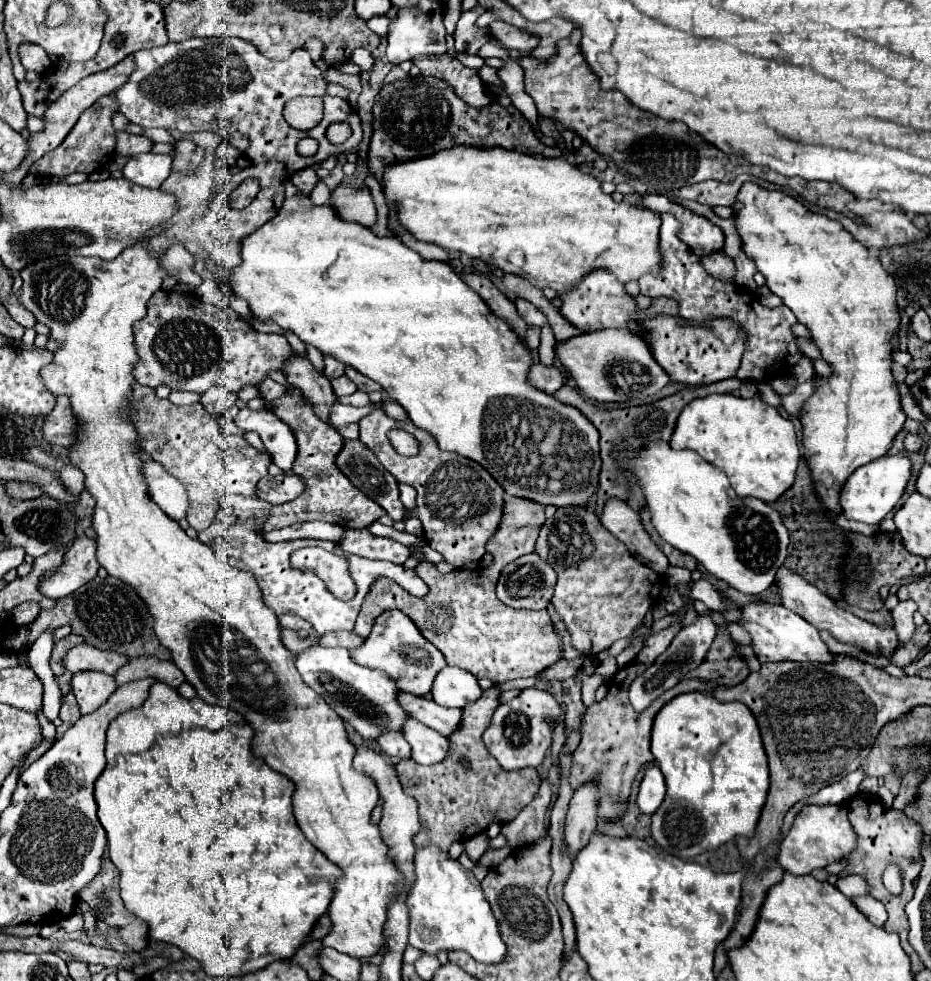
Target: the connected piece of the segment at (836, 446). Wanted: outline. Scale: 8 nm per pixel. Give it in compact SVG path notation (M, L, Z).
M744 182L742 188L738 190L738 204L742 204L742 206L734 210L732 220L734 220L734 224L736 224L738 236L742 238L742 250L744 250L746 256L756 264L758 272L764 274L766 286L768 286L776 296L780 296L782 302L794 312L794 316L798 318L798 322L804 324L804 326L812 332L814 344L820 348L822 358L824 358L826 362L830 362L832 372L834 372L834 376L832 376L830 380L818 378L818 390L816 390L814 396L812 396L810 400L806 400L806 404L802 406L802 418L800 418L800 420L802 420L802 426L804 426L804 456L806 456L806 462L808 462L808 466L810 466L810 474L812 474L812 478L814 478L814 482L816 482L816 490L818 490L818 494L822 496L826 510L828 510L830 514L836 514L836 512L840 512L838 492L840 492L842 484L848 480L848 476L850 476L856 468L860 468L860 466L864 466L864 464L868 464L868 462L884 456L884 454L888 452L888 448L892 446L894 436L902 430L904 420L906 420L906 416L904 416L904 412L902 412L902 408L900 408L900 394L898 394L896 382L894 382L894 378L892 378L892 374L890 374L890 366L892 366L892 358L890 358L890 352L892 352L890 338L892 338L892 334L898 330L898 322L900 322L900 314L898 314L898 306L896 306L896 284L894 284L892 276L888 276L888 272L882 268L880 260L878 260L876 256L872 256L870 250L868 250L866 246L862 246L850 232L846 232L840 222L830 220L830 218L824 216L824 214L814 214L814 212L810 212L804 204L800 204L800 202L794 200L792 196L788 196L788 194L784 194L784 192L764 190L764 188L760 188L758 184L754 184L754 182Z

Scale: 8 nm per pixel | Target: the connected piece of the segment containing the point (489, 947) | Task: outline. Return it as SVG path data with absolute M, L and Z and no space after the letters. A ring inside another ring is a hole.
M420 848L414 856L416 882L408 896L410 908L410 940L408 944L426 952L466 952L484 964L500 964L506 960L506 944L500 938L494 912L484 898L480 882L458 860L452 860L438 848Z

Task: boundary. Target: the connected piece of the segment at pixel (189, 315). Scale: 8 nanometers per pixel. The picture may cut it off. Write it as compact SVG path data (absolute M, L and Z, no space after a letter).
M174 290L154 292L154 296L148 300L146 318L134 324L134 338L140 354L140 362L134 370L138 384L150 388L166 384L172 390L186 390L196 394L204 394L214 384L224 386L230 392L240 392L244 386L258 386L270 378L270 370L284 370L286 360L292 356L292 348L284 334L260 334L248 322L240 320L230 306L216 308L212 304L200 302L196 296L188 300Z

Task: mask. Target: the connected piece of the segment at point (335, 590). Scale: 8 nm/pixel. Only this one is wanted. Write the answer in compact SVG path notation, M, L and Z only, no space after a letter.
M298 548L290 556L290 564L294 570L312 570L318 578L324 580L326 588L338 600L350 600L356 594L356 586L348 578L344 556L336 556L322 548Z

